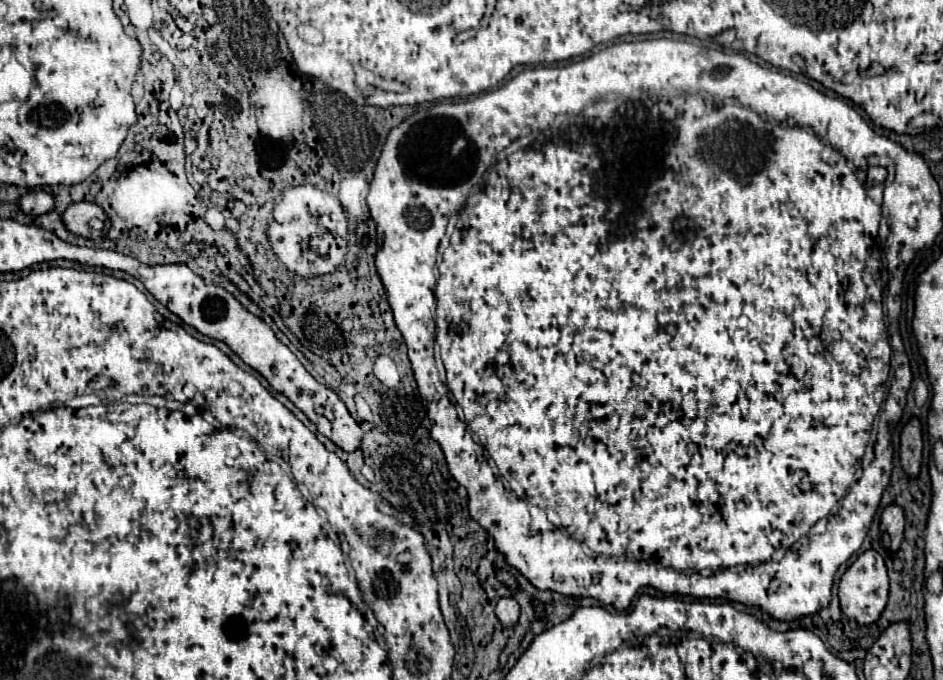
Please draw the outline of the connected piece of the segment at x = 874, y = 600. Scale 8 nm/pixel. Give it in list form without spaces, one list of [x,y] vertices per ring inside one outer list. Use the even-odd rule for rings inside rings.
[[[873,549],[865,551],[841,577],[841,583],[839,583],[841,611],[849,619],[857,621],[859,625],[871,625],[881,617],[887,605],[887,597],[889,597],[889,577],[887,577],[887,567],[883,563],[883,557]]]

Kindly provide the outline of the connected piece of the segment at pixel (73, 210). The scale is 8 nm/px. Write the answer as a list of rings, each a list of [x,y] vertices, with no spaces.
[[[71,203],[65,213],[61,215],[65,227],[79,237],[85,239],[99,239],[107,233],[107,215],[103,213],[103,209],[99,209],[99,205],[95,203]]]

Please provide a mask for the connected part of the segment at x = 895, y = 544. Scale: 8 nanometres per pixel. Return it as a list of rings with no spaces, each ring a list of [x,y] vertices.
[[[889,505],[885,507],[883,515],[881,515],[881,535],[887,537],[889,549],[895,553],[899,551],[901,543],[903,543],[903,531],[905,531],[905,517],[903,517],[903,509],[899,505]]]

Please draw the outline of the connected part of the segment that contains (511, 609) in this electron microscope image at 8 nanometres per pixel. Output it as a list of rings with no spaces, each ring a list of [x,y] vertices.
[[[503,597],[495,607],[495,615],[505,627],[515,627],[519,621],[519,615],[521,615],[519,603],[513,597]]]

